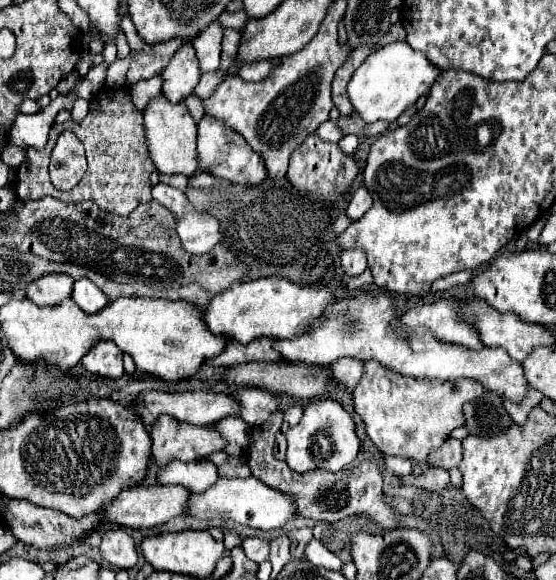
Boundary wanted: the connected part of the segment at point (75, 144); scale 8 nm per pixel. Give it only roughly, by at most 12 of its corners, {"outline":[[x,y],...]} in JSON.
{"outline":[[71,131],[57,139],[49,167],[63,191],[81,181],[87,159]]}

